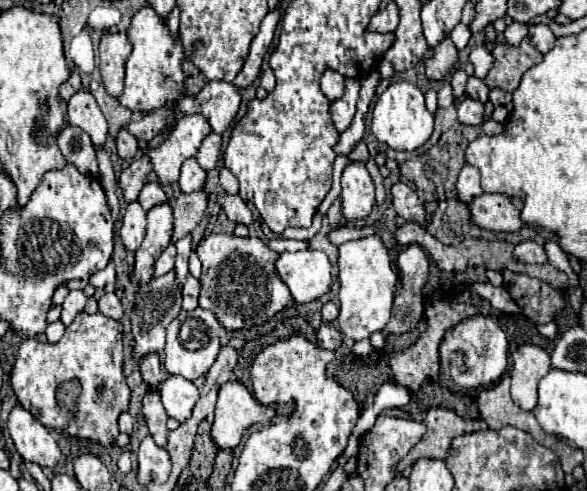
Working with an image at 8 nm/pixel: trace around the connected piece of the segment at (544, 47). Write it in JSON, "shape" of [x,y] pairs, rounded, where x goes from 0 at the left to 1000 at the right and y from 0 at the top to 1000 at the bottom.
{"shape":[[[901,53],[901,77],[922,110],[932,110],[945,90],[945,73],[935,53]]]}

